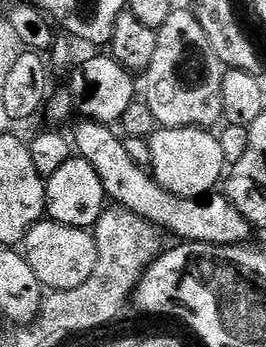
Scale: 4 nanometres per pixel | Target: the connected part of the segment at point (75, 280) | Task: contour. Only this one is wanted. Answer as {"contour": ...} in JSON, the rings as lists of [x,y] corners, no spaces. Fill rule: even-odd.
{"contour":[[[51,220],[37,222],[22,243],[24,259],[30,268],[34,268],[34,276],[38,276],[41,286],[48,292],[86,284],[86,280],[90,280],[90,272],[94,272],[94,264],[98,264],[99,251],[97,239],[88,230],[70,228]]]}

